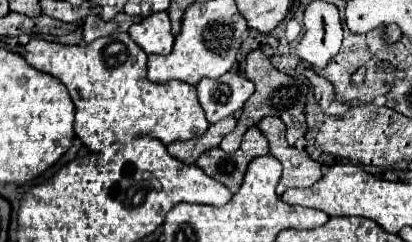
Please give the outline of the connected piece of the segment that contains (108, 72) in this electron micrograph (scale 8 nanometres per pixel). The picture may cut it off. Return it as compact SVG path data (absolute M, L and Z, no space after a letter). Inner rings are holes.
M115 32L79 46L61 46L41 38L31 38L25 46L25 60L35 70L57 78L67 86L77 110L75 134L91 152L99 152L103 144L129 142L135 136L151 136L163 144L171 144L177 140L199 138L209 128L195 86L181 82L149 82L145 78L147 54L129 38L127 32Z

